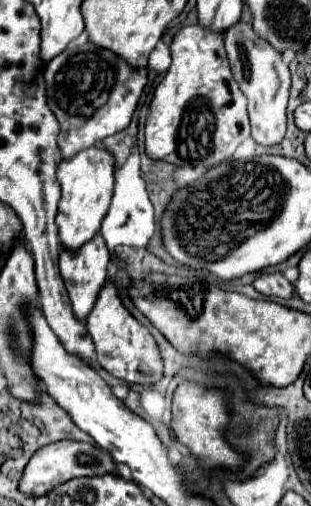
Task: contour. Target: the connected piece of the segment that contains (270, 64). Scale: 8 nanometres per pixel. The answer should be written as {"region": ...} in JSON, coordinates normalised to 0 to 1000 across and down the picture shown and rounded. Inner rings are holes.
{"region":[[[762,43],[723,63],[723,99],[743,123],[743,138],[756,162],[768,166],[775,182],[794,190],[801,237],[820,281],[846,289],[878,289],[904,281],[923,253],[923,198],[936,174],[936,146],[929,130],[910,123],[910,111],[891,95],[865,91],[865,83],[814,59],[807,43]]]}

